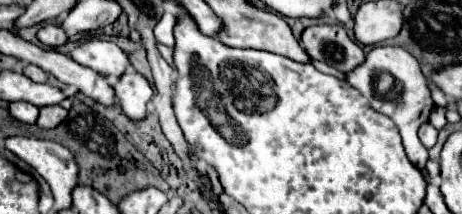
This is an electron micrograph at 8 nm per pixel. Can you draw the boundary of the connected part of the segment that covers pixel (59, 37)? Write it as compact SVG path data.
M44 25L38 31L38 39L48 47L58 47L58 45L64 45L68 41L68 37L60 25Z

